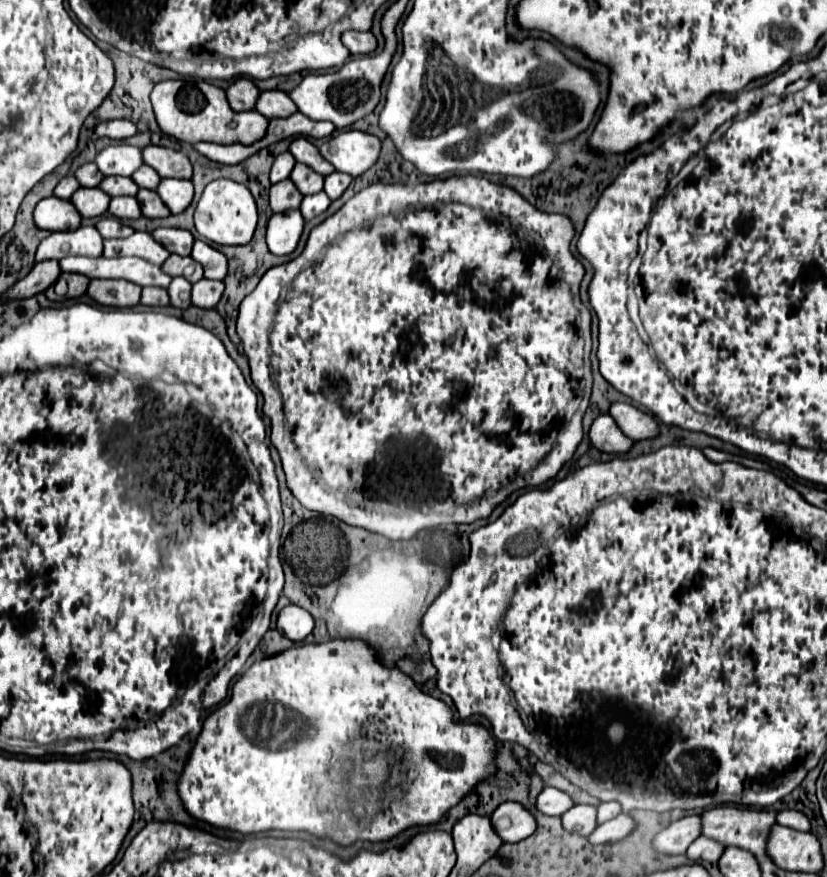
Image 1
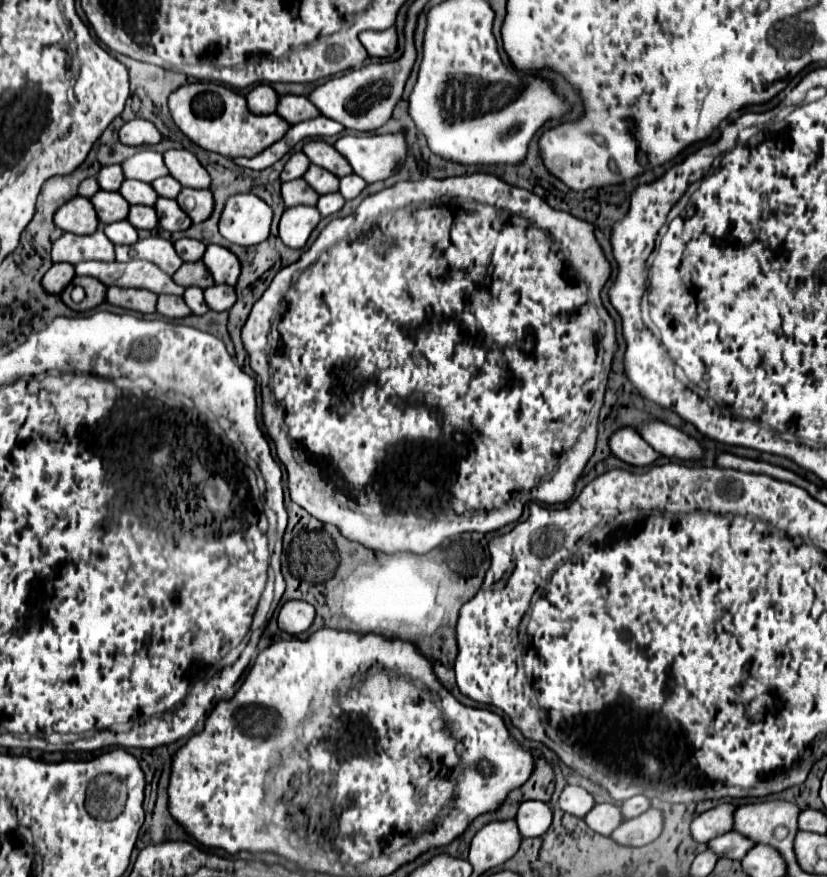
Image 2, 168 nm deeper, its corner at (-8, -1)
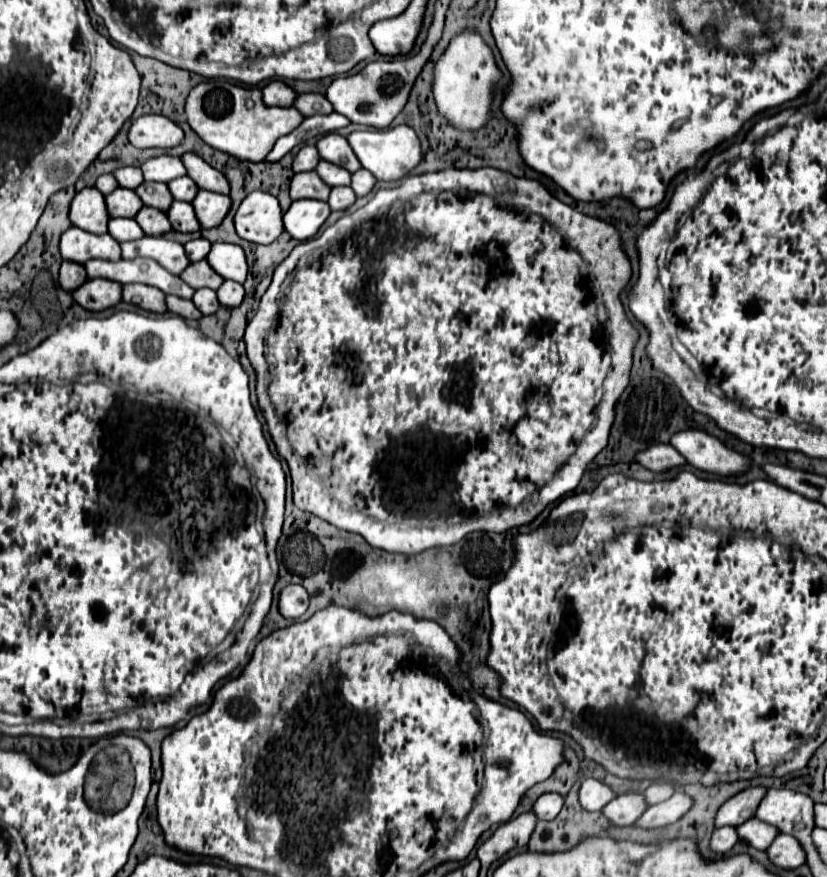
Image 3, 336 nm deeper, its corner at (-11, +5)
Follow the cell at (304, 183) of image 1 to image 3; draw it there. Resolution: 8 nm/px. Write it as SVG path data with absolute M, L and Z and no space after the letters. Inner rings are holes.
M322 160L318 166L316 166L316 172L318 176L328 184L328 186L350 186L350 172L348 170L342 170L342 166L336 166L332 162L326 162Z

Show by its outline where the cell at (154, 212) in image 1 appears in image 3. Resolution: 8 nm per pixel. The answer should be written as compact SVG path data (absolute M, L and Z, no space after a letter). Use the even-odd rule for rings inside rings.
M176 200L166 214L172 222L172 228L178 232L198 232L202 228L196 214L194 214L194 208L188 202Z

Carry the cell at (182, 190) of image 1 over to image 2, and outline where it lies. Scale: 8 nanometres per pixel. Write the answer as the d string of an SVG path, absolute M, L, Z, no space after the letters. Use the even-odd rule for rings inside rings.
M183 188L177 196L177 204L187 212L187 216L197 224L209 218L213 212L213 196L209 190L191 190Z

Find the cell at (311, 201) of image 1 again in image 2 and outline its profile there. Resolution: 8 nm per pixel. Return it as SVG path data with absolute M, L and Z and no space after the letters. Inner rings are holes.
M333 192L333 194L323 194L317 202L317 210L321 212L321 216L331 216L335 212L339 212L345 204L345 198L339 194L339 192Z

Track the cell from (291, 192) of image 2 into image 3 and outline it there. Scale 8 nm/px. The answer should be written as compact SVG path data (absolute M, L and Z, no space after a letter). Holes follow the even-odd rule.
M312 170L312 172L302 172L292 178L290 184L290 198L292 200L302 200L302 198L314 198L314 200L328 200L330 196L330 186Z

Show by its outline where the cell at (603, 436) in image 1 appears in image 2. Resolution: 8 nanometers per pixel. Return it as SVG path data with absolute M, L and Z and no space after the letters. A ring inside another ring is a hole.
M625 426L613 432L609 436L609 448L611 454L621 458L623 462L631 466L647 466L659 458L659 452L655 452L633 428Z

